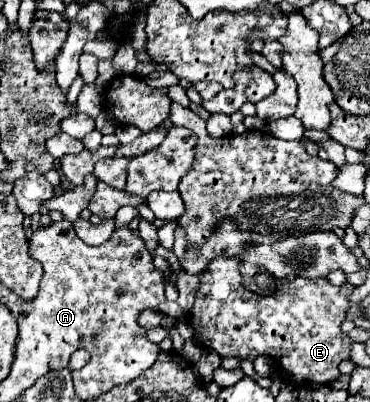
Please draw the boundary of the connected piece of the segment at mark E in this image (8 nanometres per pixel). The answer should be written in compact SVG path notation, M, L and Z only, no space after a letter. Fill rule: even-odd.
M216 258L200 276L198 292L196 292L196 304L192 308L190 324L194 328L194 338L210 350L216 350L222 358L248 358L254 360L260 354L268 354L270 358L284 362L284 372L290 374L290 378L300 384L330 384L334 382L340 372L338 364L348 358L352 342L350 338L340 330L340 324L346 320L346 308L348 308L348 296L352 294L352 284L332 286L326 278L296 278L294 282L280 282L276 286L276 292L270 296L258 296L254 292L248 292L242 286L242 274L240 274L240 260L236 258Z

